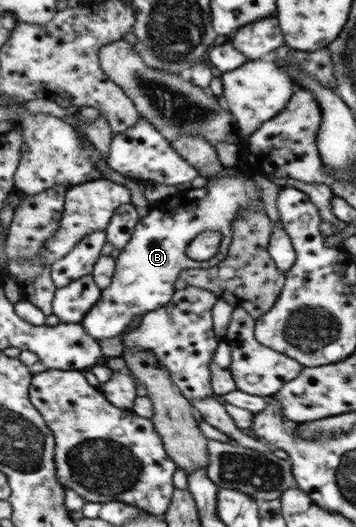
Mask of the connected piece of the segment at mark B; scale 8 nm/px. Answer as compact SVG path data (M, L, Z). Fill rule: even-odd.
M245 171L240 176L209 179L204 188L181 191L163 202L151 206L150 212L142 217L128 244L116 259L115 273L108 288L88 310L80 324L93 339L104 340L118 336L133 318L163 308L173 295L173 283L180 271L198 268L201 265L215 267L228 255L232 242L232 224L243 211L262 211L265 204L260 188L252 178L253 172ZM204 231L221 234L218 252L204 263L188 258L187 246Z

